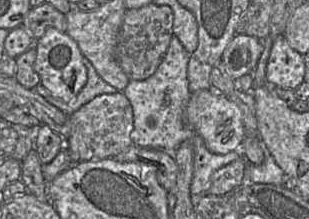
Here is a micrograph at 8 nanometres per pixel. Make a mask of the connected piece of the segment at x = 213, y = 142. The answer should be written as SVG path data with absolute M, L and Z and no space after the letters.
M210 89L191 94L186 106L188 124L202 137L209 151L227 154L235 151L244 139L242 112L228 97Z

